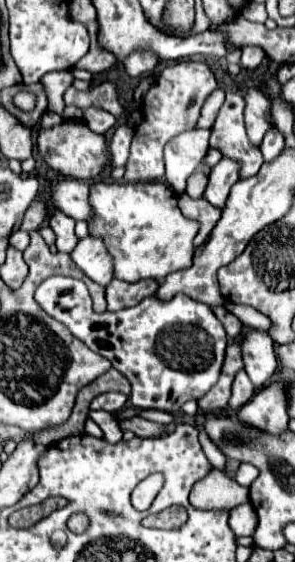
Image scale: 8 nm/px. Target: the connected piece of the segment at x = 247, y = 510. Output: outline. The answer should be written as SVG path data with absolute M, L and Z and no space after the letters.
M250 502L240 504L230 510L230 528L234 530L236 536L252 536L256 528L256 512Z

